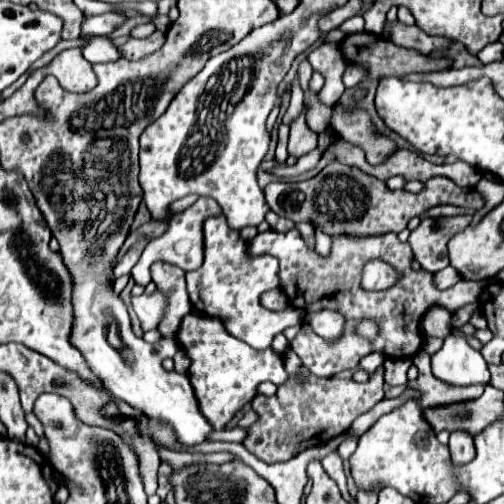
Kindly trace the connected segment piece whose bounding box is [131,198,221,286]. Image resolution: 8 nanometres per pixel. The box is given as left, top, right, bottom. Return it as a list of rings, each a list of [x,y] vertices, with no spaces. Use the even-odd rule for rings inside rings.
[[[199,198],[199,200],[197,200],[193,206],[189,206],[185,212],[175,214],[175,216],[171,218],[171,224],[169,224],[169,228],[167,228],[165,234],[161,234],[159,238],[153,238],[153,240],[145,246],[145,250],[143,250],[143,254],[141,254],[141,258],[139,258],[139,262],[137,262],[137,264],[133,266],[133,270],[131,270],[131,276],[133,276],[133,280],[135,280],[137,284],[147,286],[147,284],[151,282],[149,268],[151,268],[151,264],[157,262],[157,260],[175,264],[175,266],[183,268],[185,272],[197,270],[197,268],[201,266],[201,262],[203,262],[203,250],[205,250],[205,248],[203,248],[205,206],[211,206],[211,216],[213,216],[213,214],[221,214],[221,208],[219,208],[211,198]]]

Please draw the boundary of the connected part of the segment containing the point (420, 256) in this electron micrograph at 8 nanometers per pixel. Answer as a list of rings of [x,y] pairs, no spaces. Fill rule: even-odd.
[[[469,216],[423,218],[409,236],[409,244],[417,250],[417,260],[421,260],[421,266],[429,272],[449,266],[447,242],[465,226],[469,226]]]

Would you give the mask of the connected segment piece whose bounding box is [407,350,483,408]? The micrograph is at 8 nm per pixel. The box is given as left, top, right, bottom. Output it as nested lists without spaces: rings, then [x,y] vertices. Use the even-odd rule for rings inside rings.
[[[419,350],[413,356],[413,364],[419,370],[417,380],[409,380],[407,388],[417,390],[419,396],[419,404],[421,408],[425,406],[449,406],[451,402],[465,402],[465,400],[473,400],[479,398],[483,394],[483,386],[449,386],[441,380],[437,380],[431,374],[431,356],[425,350]]]

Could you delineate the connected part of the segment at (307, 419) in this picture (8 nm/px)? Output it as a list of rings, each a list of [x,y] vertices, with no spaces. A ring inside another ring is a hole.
[[[379,366],[367,382],[317,378],[307,368],[303,368],[301,374],[305,378],[303,384],[289,378],[273,396],[257,394],[251,402],[259,420],[249,428],[243,446],[267,464],[297,456],[305,448],[319,444],[319,438],[335,438],[343,434],[357,416],[369,412],[383,400],[383,366]]]

